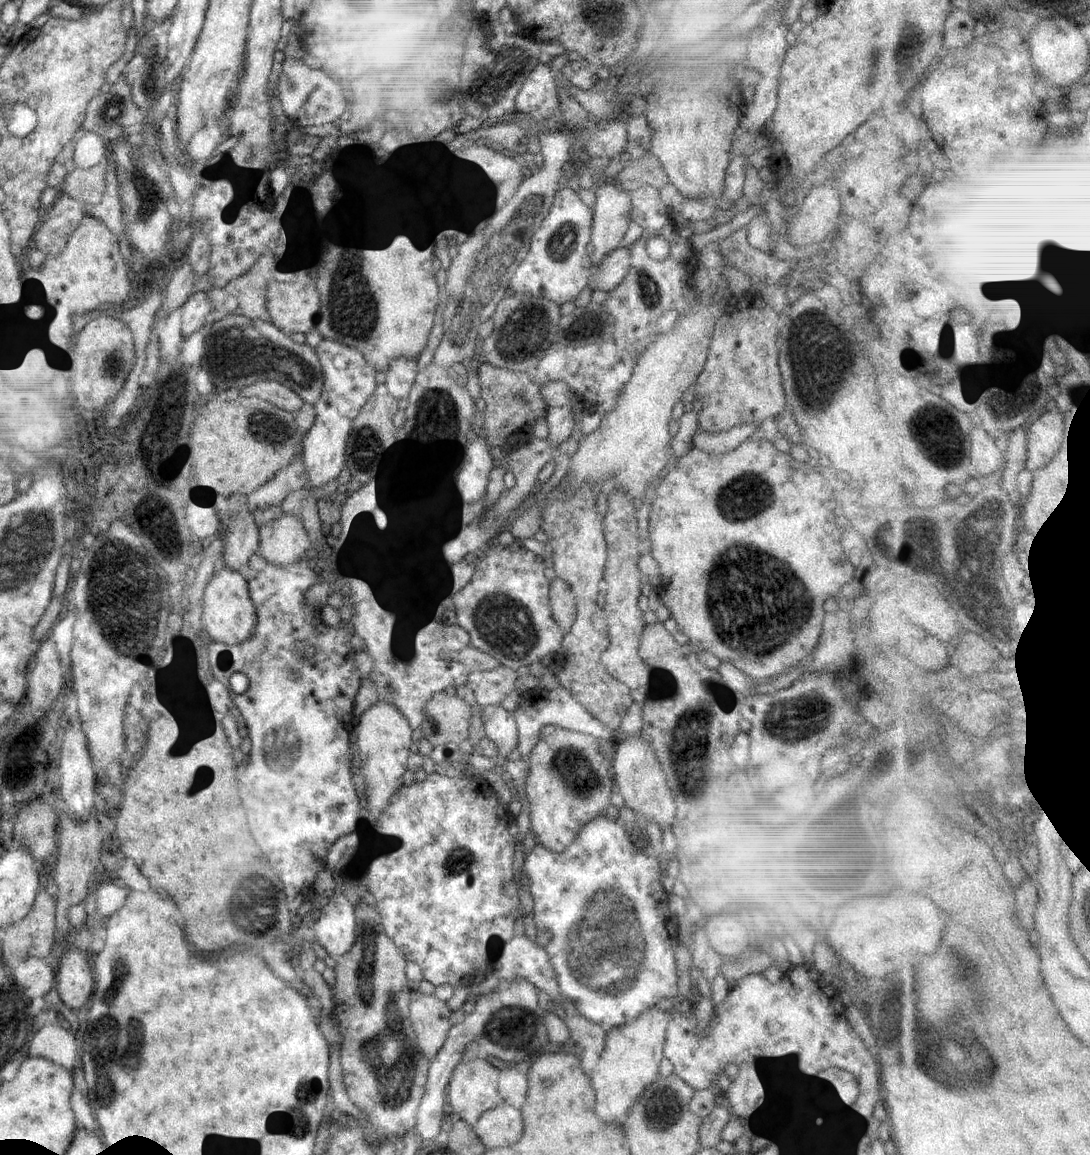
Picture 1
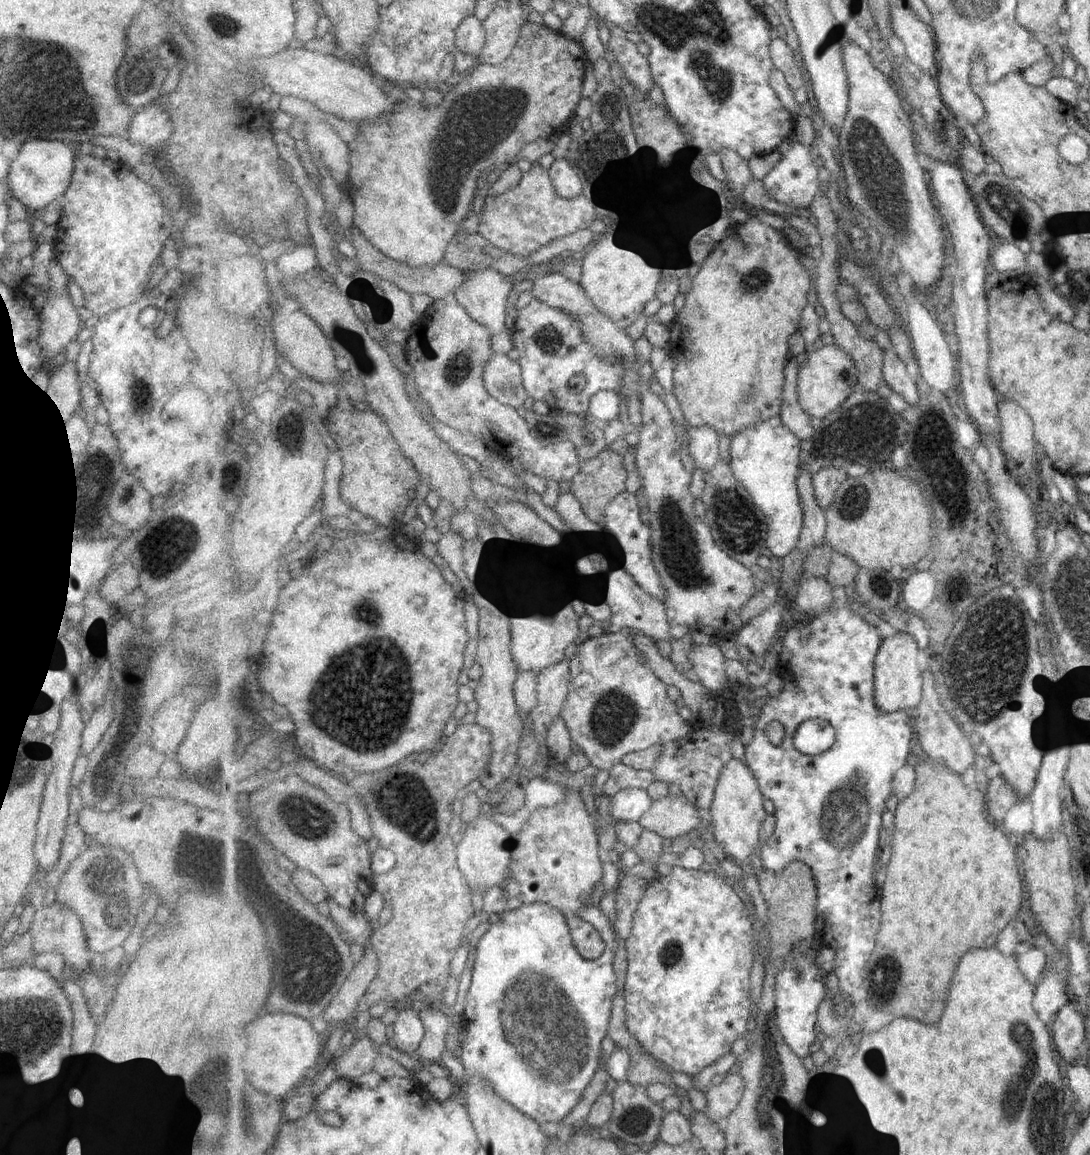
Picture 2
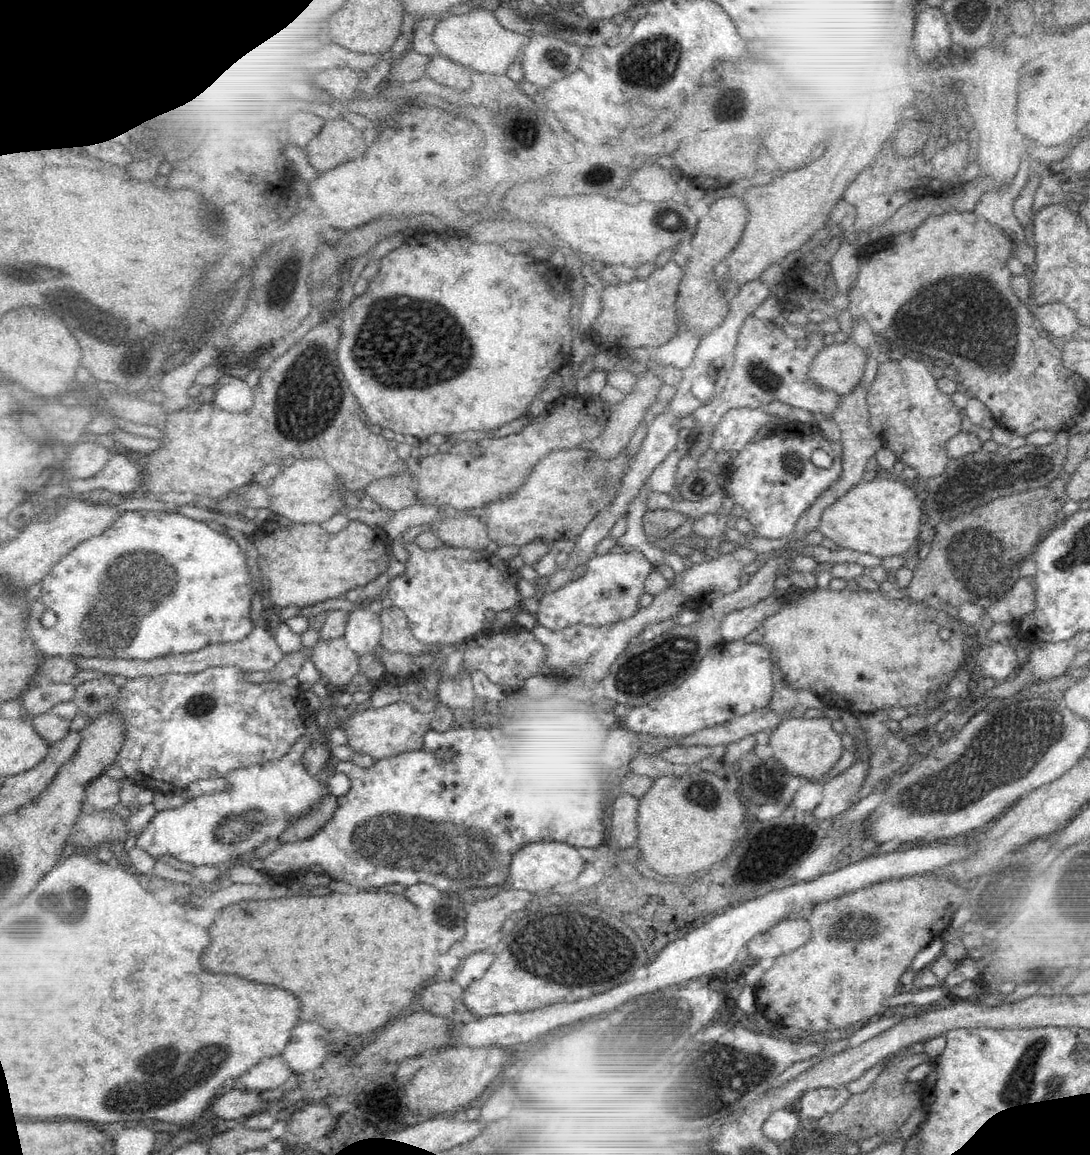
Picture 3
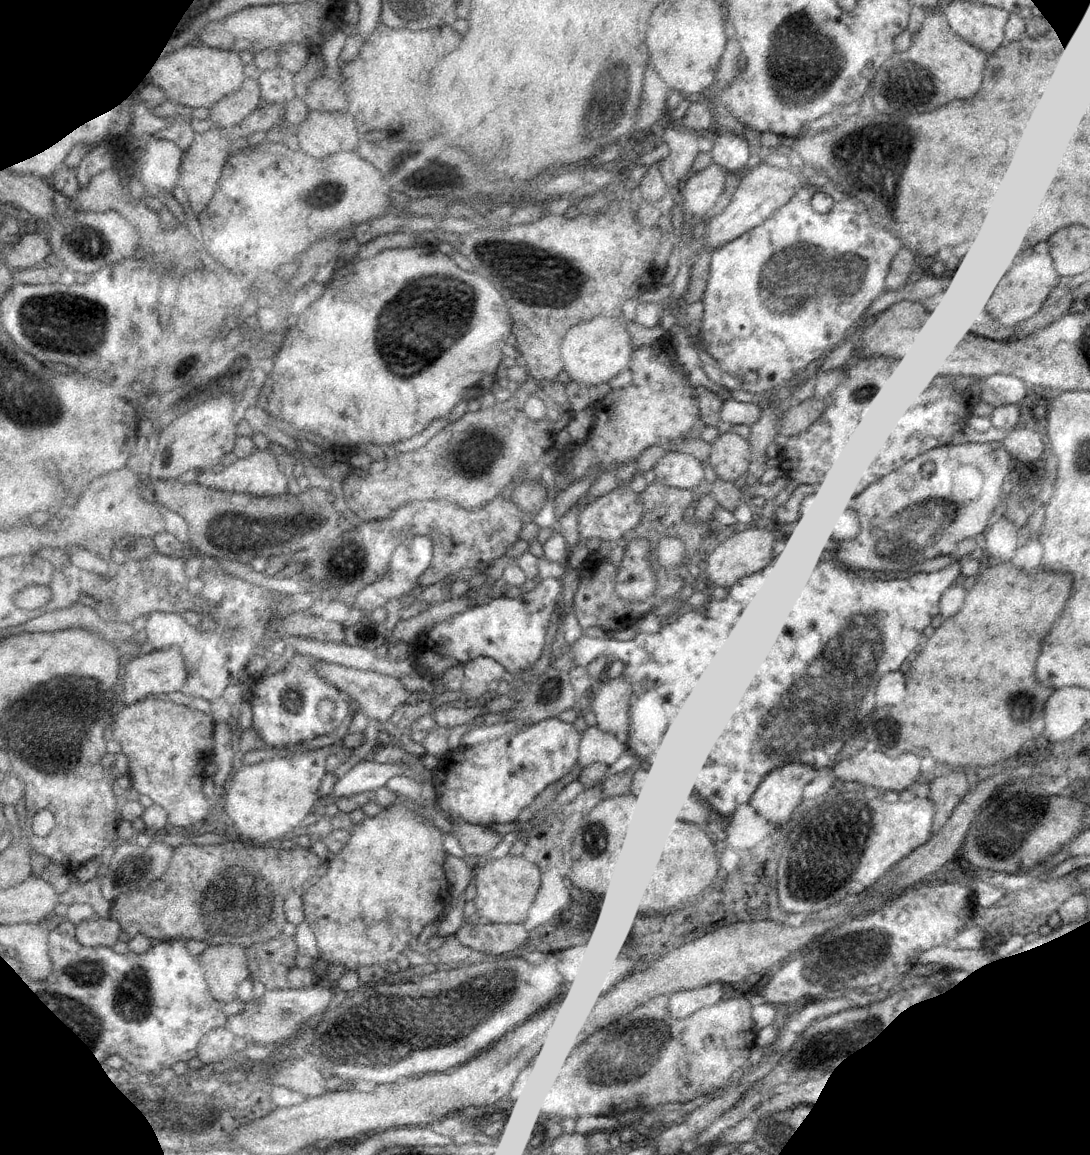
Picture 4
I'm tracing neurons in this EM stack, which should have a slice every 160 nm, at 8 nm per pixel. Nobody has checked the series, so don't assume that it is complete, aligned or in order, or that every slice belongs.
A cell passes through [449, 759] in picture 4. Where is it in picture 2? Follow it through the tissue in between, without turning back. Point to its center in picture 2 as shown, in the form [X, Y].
[764, 457]

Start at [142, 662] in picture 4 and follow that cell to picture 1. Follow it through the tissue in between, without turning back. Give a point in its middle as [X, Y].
[612, 209]

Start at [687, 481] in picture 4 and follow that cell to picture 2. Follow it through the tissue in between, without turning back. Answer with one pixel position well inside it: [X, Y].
[629, 805]

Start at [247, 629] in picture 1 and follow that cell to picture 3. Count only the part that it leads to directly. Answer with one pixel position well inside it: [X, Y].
[538, 867]

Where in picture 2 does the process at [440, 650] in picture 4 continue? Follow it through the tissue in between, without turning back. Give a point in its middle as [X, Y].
[628, 539]

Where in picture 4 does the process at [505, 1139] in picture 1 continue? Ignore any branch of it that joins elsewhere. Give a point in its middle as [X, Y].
[1075, 249]

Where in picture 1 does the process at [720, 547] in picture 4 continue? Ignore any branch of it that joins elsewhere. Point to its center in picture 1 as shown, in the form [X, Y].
[384, 736]

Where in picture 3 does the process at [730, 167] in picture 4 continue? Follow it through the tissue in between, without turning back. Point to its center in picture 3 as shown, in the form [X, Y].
[85, 460]

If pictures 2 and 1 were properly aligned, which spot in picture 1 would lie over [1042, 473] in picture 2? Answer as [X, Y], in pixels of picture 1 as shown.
[68, 399]

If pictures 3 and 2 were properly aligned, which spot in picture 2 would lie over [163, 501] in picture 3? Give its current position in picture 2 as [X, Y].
[466, 962]

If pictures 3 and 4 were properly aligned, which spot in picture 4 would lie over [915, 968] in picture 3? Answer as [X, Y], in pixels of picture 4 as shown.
[625, 1117]

